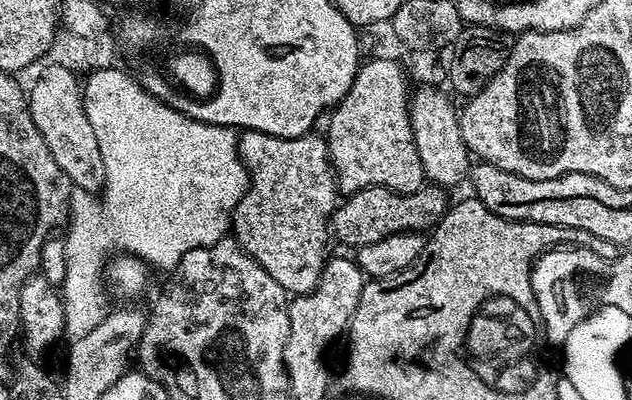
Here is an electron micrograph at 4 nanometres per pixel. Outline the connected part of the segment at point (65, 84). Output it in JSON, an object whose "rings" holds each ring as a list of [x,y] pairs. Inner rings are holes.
{"rings":[[[47,65],[29,85],[27,101],[33,123],[45,139],[54,162],[65,171],[74,187],[98,194],[105,183],[105,159],[101,159],[93,123],[89,123],[89,115],[85,115],[81,77],[67,65]]]}

